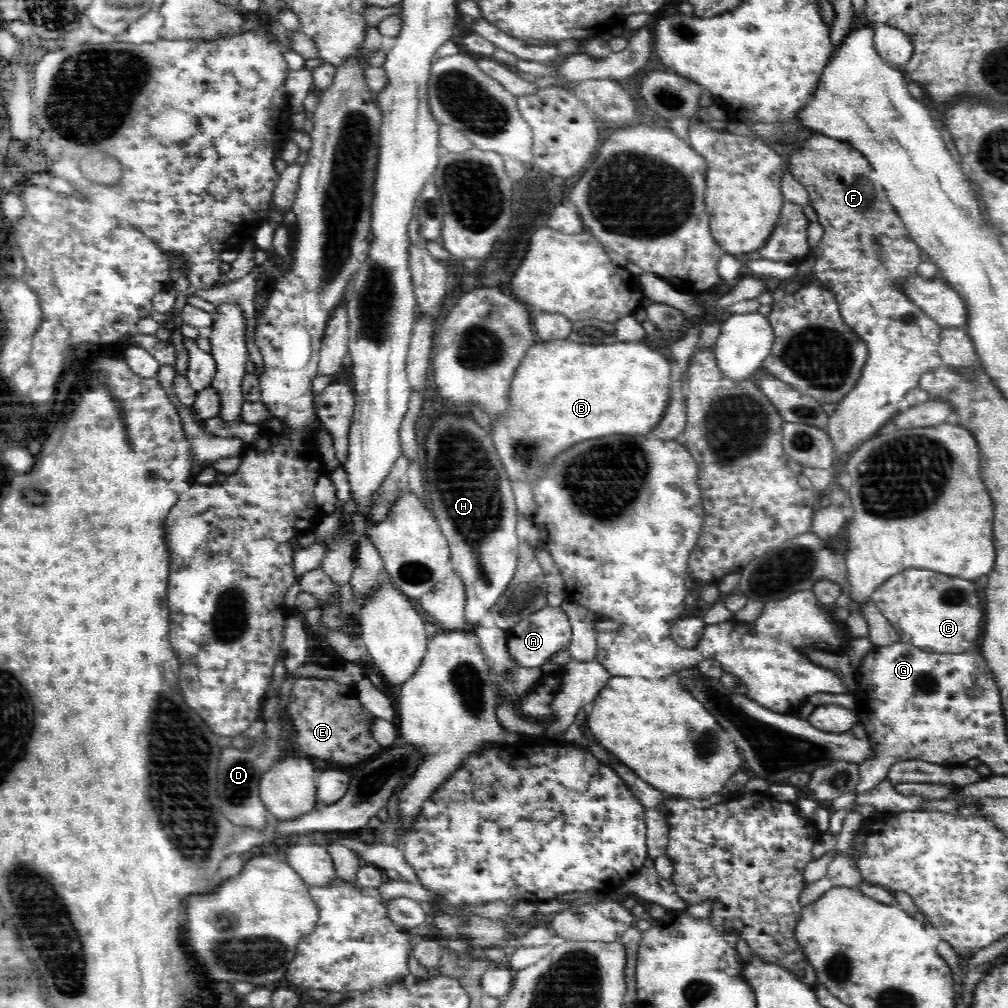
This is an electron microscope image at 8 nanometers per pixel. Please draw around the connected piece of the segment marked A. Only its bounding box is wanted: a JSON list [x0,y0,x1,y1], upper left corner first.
[506,605,572,668]

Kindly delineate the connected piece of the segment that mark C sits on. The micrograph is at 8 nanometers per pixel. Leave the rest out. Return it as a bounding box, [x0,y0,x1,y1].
[870,568,984,653]

